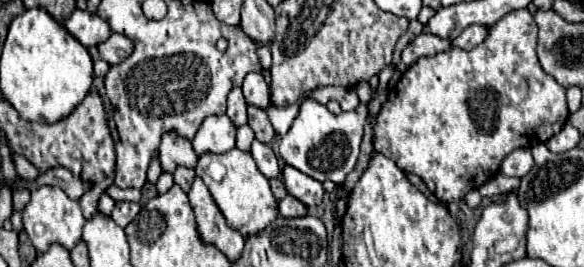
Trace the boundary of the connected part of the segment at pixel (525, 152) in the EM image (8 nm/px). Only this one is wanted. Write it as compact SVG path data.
M517 148L513 150L501 164L499 174L503 176L515 176L515 178L523 178L529 170L533 168L533 156L529 148Z

